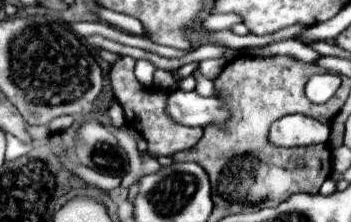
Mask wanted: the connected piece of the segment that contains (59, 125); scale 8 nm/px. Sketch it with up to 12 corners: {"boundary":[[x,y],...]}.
{"boundary":[[59,116],[49,122],[51,132],[63,132],[73,124],[73,116]]}

